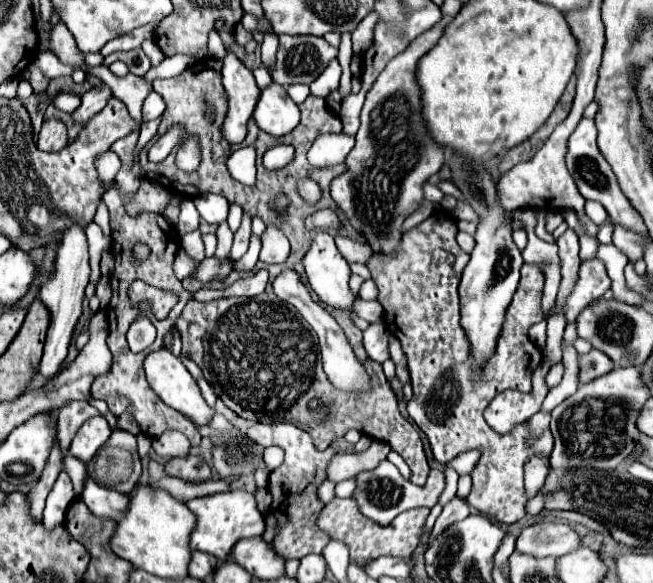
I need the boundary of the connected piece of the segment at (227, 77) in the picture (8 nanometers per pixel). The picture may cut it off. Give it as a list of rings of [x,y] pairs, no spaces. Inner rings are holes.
[[[227,51],[223,59],[223,87],[227,93],[227,117],[221,125],[223,139],[227,143],[241,143],[247,135],[247,121],[259,99],[259,87],[253,73],[237,59],[233,51]]]

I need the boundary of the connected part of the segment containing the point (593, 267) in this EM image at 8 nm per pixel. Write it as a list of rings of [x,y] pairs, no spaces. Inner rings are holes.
[[[593,257],[587,261],[581,261],[579,267],[579,279],[573,285],[571,295],[567,297],[567,301],[563,303],[561,311],[567,319],[575,321],[575,317],[579,315],[579,311],[589,305],[589,301],[593,301],[595,297],[601,297],[611,285],[611,279],[605,271],[605,265],[601,265],[601,259]]]

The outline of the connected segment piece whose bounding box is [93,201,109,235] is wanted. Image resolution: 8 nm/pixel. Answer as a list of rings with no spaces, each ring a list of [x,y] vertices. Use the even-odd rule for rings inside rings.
[[[101,201],[101,205],[99,205],[99,209],[97,209],[93,221],[103,229],[103,233],[109,235],[109,209],[103,205],[103,201]]]

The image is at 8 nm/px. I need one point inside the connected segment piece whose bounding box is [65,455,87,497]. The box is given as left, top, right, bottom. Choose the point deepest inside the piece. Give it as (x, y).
(75, 469)

